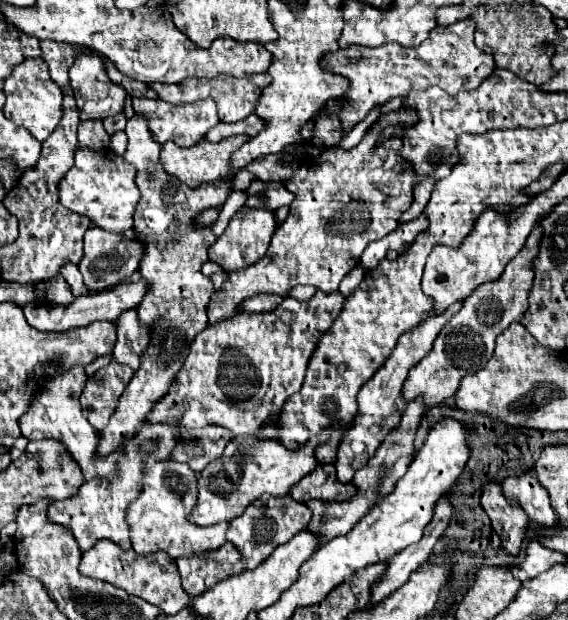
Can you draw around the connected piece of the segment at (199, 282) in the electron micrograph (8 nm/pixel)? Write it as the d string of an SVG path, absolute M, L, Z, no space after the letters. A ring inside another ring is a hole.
M133 116L127 122L125 134L129 136L129 144L123 158L135 166L135 182L141 192L141 200L135 208L135 230L139 238L147 242L147 252L141 260L139 270L141 276L149 282L149 292L137 308L137 318L141 320L141 324L151 328L151 342L147 344L145 354L141 354L139 370L127 384L119 406L115 408L109 424L99 436L97 456L115 452L115 448L119 448L127 438L135 436L141 430L141 426L147 422L147 414L153 410L153 404L157 404L157 400L161 400L161 396L169 392L169 382L173 382L177 372L183 368L195 334L199 334L207 326L207 304L215 288L213 282L201 274L201 266L209 260L207 248L215 242L216 237L210 226L196 227L195 230L187 220L195 218L209 206L221 206L231 192L231 178L223 184L201 184L201 188L191 190L177 178L169 176L161 164L163 146L153 140L145 116ZM171 218L181 222L173 224Z

